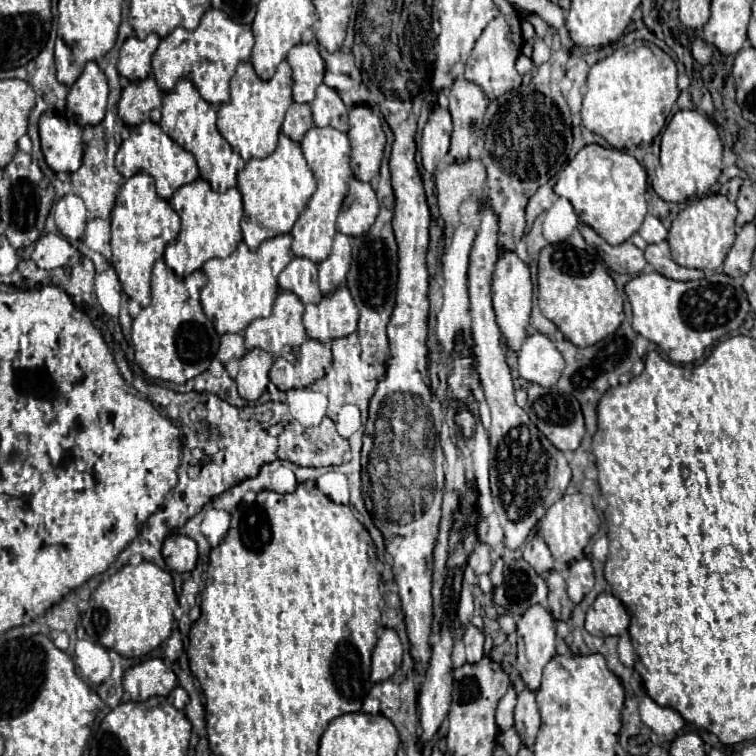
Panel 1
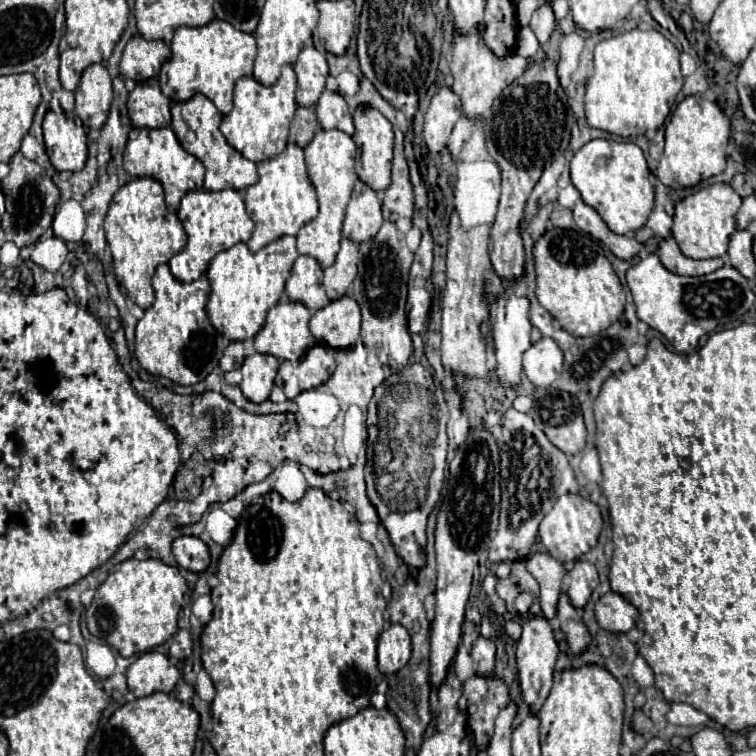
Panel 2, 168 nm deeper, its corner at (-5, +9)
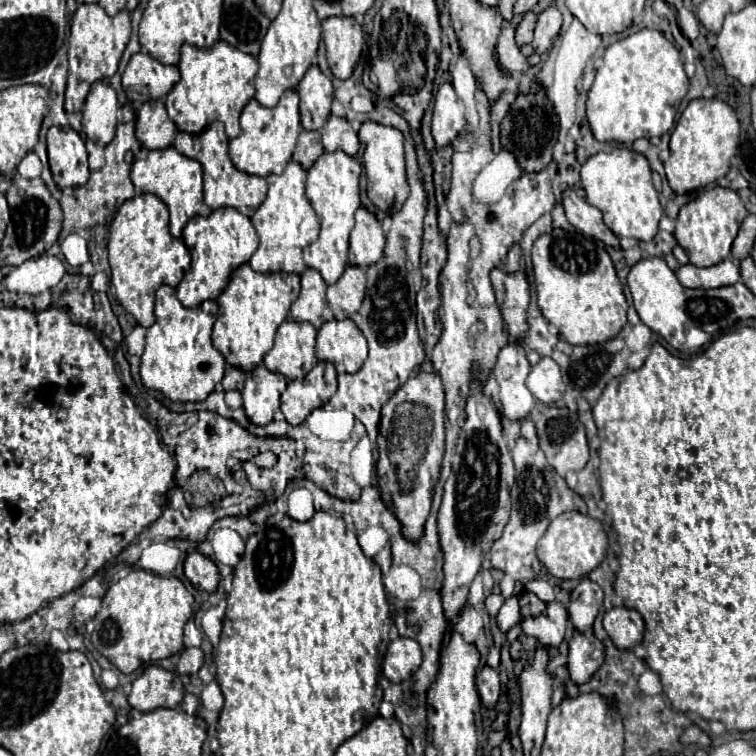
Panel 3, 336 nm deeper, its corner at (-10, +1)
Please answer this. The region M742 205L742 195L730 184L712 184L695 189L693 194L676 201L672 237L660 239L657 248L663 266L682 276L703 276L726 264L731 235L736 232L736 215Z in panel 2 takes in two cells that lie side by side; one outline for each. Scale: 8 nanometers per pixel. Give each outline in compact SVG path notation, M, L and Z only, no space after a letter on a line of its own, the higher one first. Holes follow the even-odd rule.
M729 183L697 188L690 196L676 201L671 233L682 254L695 260L727 258L731 235L738 230L736 215L741 205L742 195Z
M672 237L660 239L658 244L656 253L659 260L667 270L671 270L675 274L692 277L703 276L703 274L710 274L726 264L725 258L722 257L702 260L687 258L682 254L681 249Z

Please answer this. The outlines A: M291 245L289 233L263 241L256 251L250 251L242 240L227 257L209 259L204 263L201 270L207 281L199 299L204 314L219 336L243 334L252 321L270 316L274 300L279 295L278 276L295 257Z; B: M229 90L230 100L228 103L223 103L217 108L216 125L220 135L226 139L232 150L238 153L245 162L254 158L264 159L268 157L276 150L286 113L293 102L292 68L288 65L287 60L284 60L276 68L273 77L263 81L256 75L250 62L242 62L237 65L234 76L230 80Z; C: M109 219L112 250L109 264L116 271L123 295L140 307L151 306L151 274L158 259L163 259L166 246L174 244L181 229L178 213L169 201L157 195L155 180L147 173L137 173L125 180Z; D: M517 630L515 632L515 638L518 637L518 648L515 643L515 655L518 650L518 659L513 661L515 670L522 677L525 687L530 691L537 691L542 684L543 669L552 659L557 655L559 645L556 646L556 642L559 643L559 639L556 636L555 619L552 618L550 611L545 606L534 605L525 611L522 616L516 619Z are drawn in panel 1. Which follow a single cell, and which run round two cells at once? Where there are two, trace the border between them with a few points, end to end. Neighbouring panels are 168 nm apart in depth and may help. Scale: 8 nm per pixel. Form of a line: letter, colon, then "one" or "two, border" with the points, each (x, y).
A: one
B: one
C: one
D: one

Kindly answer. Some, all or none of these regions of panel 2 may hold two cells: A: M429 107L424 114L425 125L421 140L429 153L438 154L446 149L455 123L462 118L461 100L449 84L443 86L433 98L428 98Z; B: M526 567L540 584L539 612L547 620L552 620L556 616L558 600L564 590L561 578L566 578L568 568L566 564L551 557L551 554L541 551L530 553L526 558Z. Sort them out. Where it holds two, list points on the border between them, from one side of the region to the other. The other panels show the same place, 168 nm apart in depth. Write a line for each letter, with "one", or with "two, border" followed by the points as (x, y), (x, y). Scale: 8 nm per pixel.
A: one
B: one

